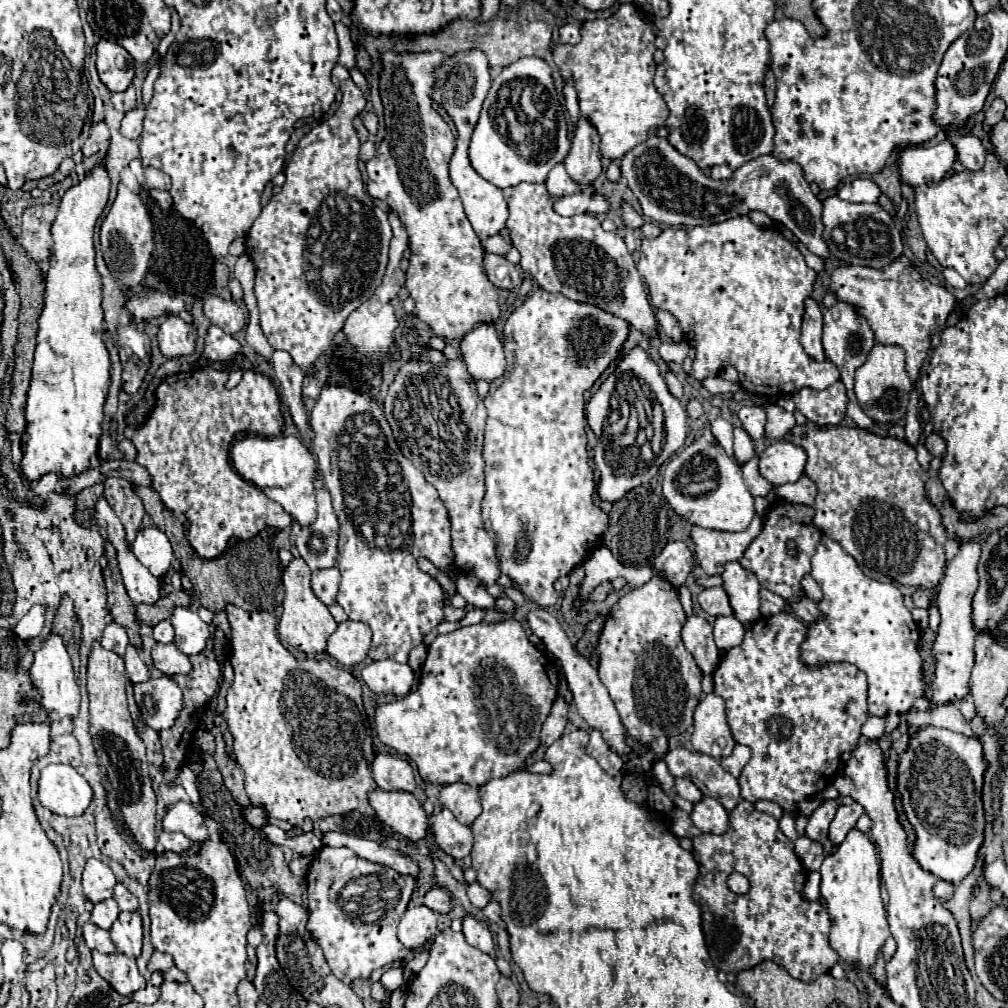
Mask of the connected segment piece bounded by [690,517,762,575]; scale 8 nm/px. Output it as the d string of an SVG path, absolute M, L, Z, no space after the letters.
M754 517L750 527L742 533L726 533L712 531L698 525L692 525L690 539L694 543L694 553L698 565L706 575L720 575L724 571L724 563L738 561L746 547L760 535L762 519Z

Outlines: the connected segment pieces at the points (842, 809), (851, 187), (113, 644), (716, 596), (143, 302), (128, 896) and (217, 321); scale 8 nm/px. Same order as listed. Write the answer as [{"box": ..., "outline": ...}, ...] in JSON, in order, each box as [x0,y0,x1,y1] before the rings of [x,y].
[{"box":[830,803,864,845],"outline":[[[852,803],[852,805],[840,805],[836,811],[834,821],[830,823],[830,839],[834,845],[840,845],[848,831],[856,825],[856,821],[864,815],[862,805]]]},{"box":[838,177,880,203],"outline":[[[856,177],[838,189],[838,197],[850,203],[876,203],[880,197],[880,189],[872,179]]]},{"box":[100,623,128,657],"outline":[[[110,623],[104,629],[104,637],[100,639],[100,645],[108,651],[114,651],[116,655],[124,657],[124,649],[128,645],[128,635],[124,631],[124,627],[120,627],[118,623]]]},{"box":[698,587,732,615],"outline":[[[722,587],[704,589],[704,591],[698,595],[698,603],[700,603],[700,607],[702,607],[708,615],[732,615],[732,607],[730,607],[728,593],[726,593]]]},{"box":[126,293,192,323],"outline":[[[132,293],[132,297],[126,301],[126,309],[136,319],[150,319],[150,317],[160,317],[164,313],[170,313],[170,315],[180,315],[188,323],[192,321],[192,315],[184,309],[182,299],[162,295],[162,293],[144,293],[144,295]]]},{"box":[114,883,138,911],"outline":[[[122,883],[114,887],[114,899],[120,907],[120,911],[136,911],[138,909],[138,897],[132,895]]]},{"box":[204,295,246,335],"outline":[[[210,295],[204,301],[204,315],[212,321],[212,325],[218,325],[228,335],[238,333],[246,325],[244,309],[236,301],[226,301],[218,295]]]}]

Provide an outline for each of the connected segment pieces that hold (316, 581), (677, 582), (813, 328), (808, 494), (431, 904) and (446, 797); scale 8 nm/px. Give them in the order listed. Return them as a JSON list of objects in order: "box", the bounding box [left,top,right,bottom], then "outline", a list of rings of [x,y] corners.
[{"box":[312,567,340,603],"outline":[[[336,567],[330,569],[316,569],[312,571],[312,591],[324,603],[336,603],[336,593],[340,585],[340,571]]]},{"box":[652,541,694,587],"outline":[[[672,541],[662,549],[662,553],[654,559],[652,565],[658,571],[664,571],[670,579],[674,579],[674,587],[680,587],[692,571],[692,561],[694,557],[690,547],[682,541]]]},{"box":[800,299,826,363],"outline":[[[814,299],[806,301],[806,313],[802,319],[802,337],[800,343],[804,351],[818,363],[826,361],[824,347],[822,347],[822,309],[816,305]]]},{"box":[776,475,816,505],"outline":[[[802,475],[796,483],[786,483],[776,487],[776,495],[788,503],[796,505],[812,505],[816,497],[816,485],[810,477]]]},{"box":[424,887,454,913],"outline":[[[442,887],[430,889],[430,891],[424,895],[424,905],[426,905],[428,909],[432,909],[434,913],[450,913],[450,911],[454,909],[448,891],[442,889]]]},{"box":[438,783,482,825],"outline":[[[466,783],[444,785],[438,801],[442,803],[442,807],[450,809],[462,825],[472,825],[474,819],[482,811],[478,787],[472,787],[472,785],[466,785]]]}]

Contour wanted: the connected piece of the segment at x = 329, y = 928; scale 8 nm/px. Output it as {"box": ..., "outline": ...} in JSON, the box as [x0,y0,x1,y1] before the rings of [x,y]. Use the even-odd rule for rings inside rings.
{"box":[306,847,416,985],"outline":[[[322,847],[312,861],[312,869],[306,875],[306,881],[308,881],[308,909],[310,909],[308,931],[312,933],[312,939],[322,947],[332,973],[342,983],[350,985],[354,979],[366,979],[374,969],[386,967],[392,961],[404,959],[408,955],[408,949],[396,937],[396,925],[402,919],[406,905],[416,889],[414,875],[400,875],[392,867],[366,861],[348,847],[340,849]]]}

